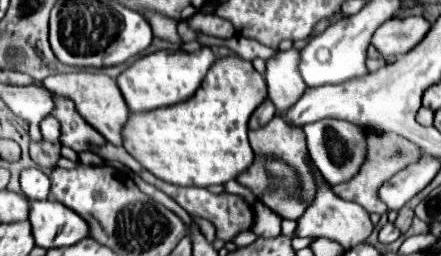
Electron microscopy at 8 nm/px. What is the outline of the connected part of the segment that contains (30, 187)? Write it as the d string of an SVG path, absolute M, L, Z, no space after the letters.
M38 168L24 170L20 174L20 186L28 200L46 200L50 194L50 178Z

